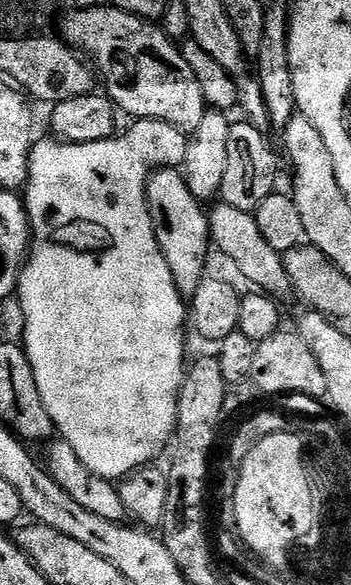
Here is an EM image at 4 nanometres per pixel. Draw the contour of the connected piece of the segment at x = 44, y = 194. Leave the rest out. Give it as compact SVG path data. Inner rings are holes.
M135 120L132 125L123 137L120 135L101 142L67 144L63 140L46 138L47 140L36 139L32 143L25 185L27 220L31 223L31 247L23 262L23 271L19 273L17 289L17 297L25 316L21 347L27 353L33 374L37 378L37 390L41 390L41 402L45 402L45 410L49 410L49 418L55 423L55 431L65 442L69 442L77 458L81 458L89 471L102 480L112 482L119 482L139 468L150 465L162 448L164 451L175 431L177 402L185 375L183 324L185 328L189 320L188 305L177 290L175 279L169 270L169 262L165 262L165 254L155 237L145 198L147 178L154 169L179 168L182 165L188 133L177 130L177 126L169 126L169 122L156 120Z

